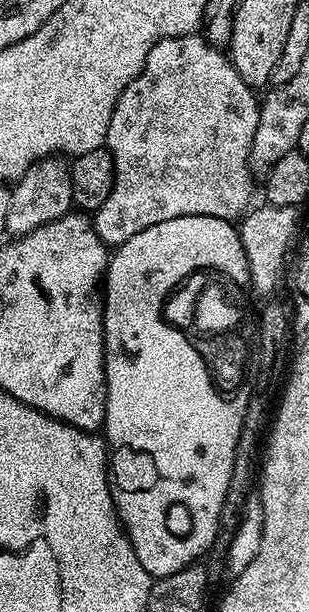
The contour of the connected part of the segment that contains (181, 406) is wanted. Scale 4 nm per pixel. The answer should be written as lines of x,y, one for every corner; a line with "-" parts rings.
202,215
175,217
171,221
159,221
159,225
150,225
148,229
143,229
143,233
135,233
135,237
116,244
115,250
109,256
109,265
103,280
105,384
107,385
103,438
107,444
109,482
113,492
113,506
117,508
117,518
121,520
121,525
135,549
135,557
139,557
143,569
147,569
150,577
179,573
179,569
196,564
200,560
197,558
208,547
210,550
216,544
217,528
221,526
223,501
227,497
233,476
237,442
245,424
245,414
251,398
251,392
249,392
251,384
244,377
223,377
212,374
210,364
201,363
200,357
195,353
195,348
181,335
178,335
177,331
169,331
169,327
165,327
157,319
157,303
161,303
161,295
165,295
165,291
169,291
171,284
177,283
177,279
185,275
185,271
193,271
193,267
205,267
205,263
213,263
213,267
221,267
224,271
229,271
233,279
249,279
247,253
243,253
240,230
230,220
219,217
203,217

